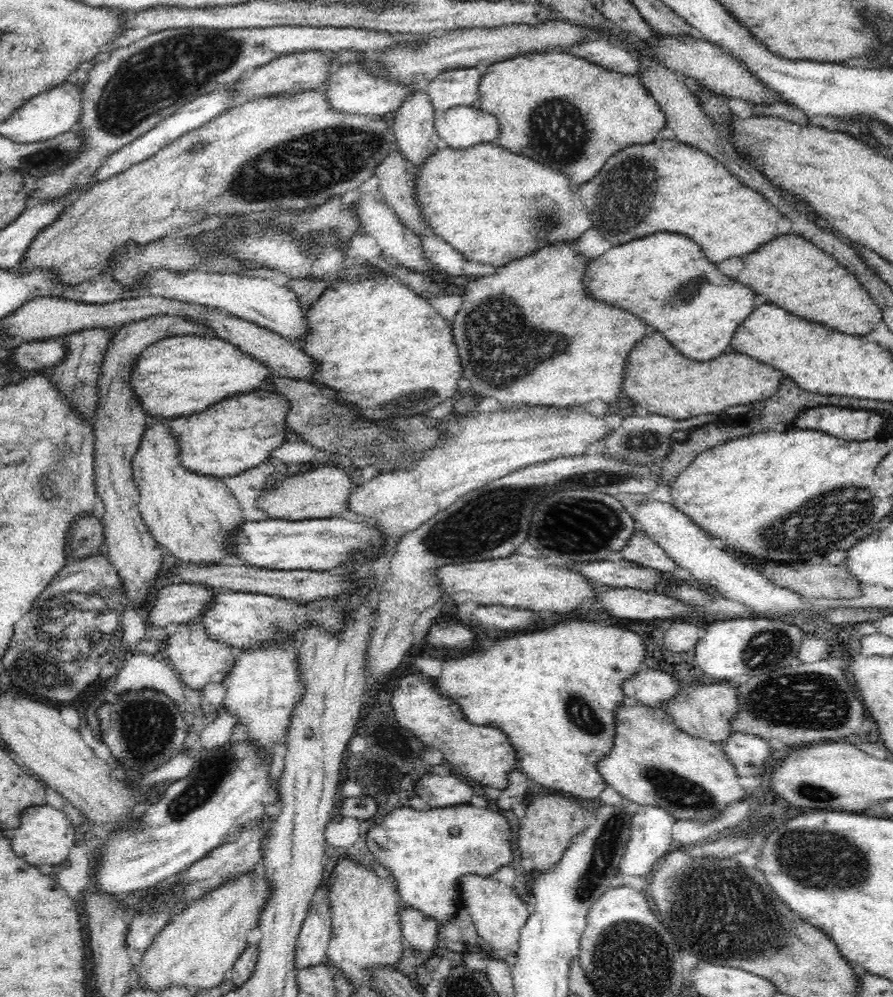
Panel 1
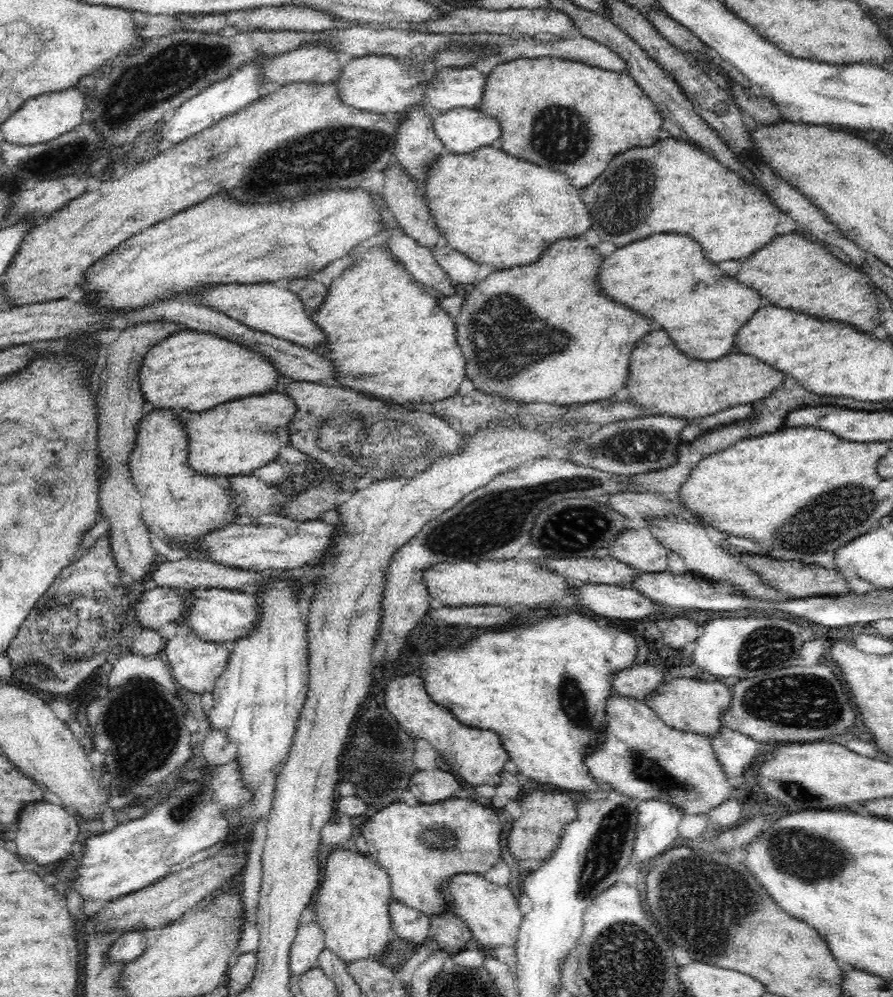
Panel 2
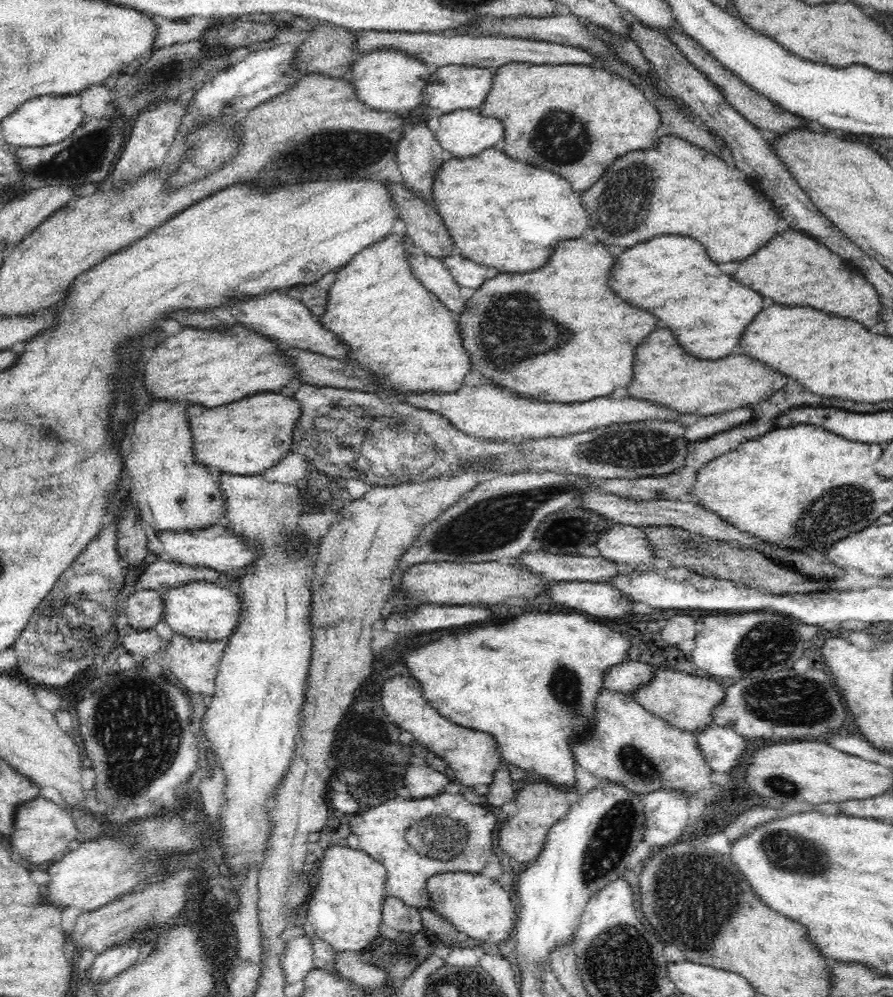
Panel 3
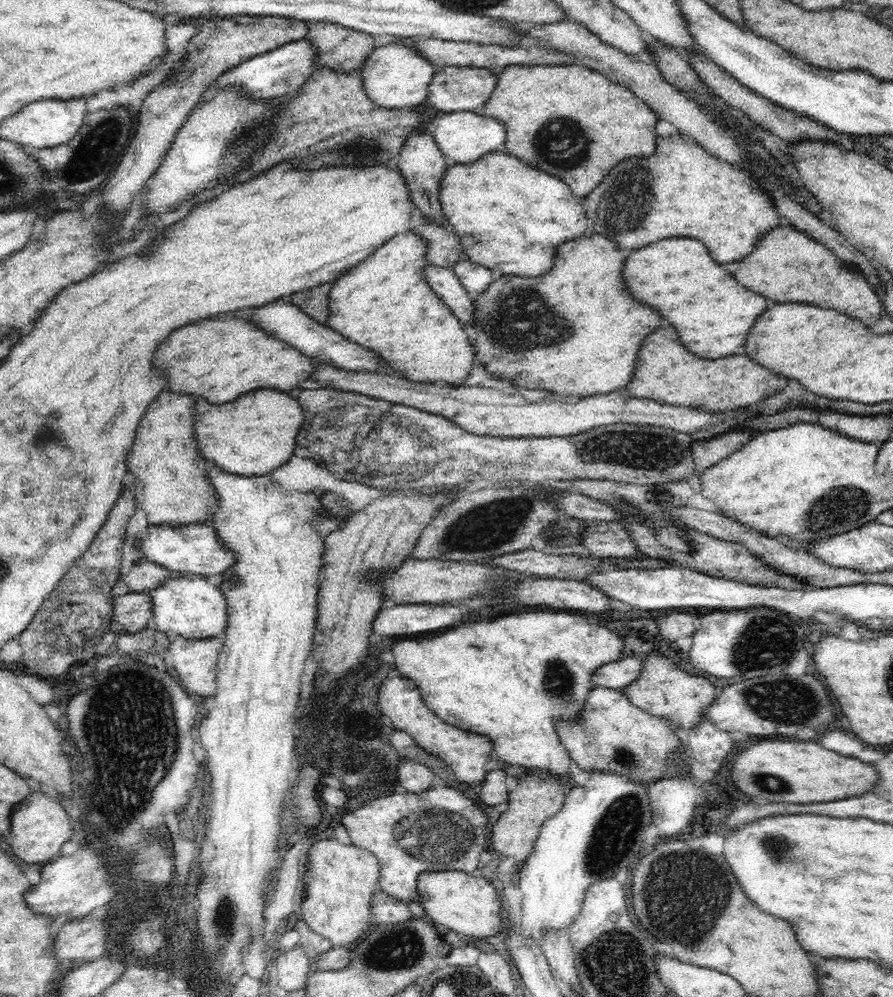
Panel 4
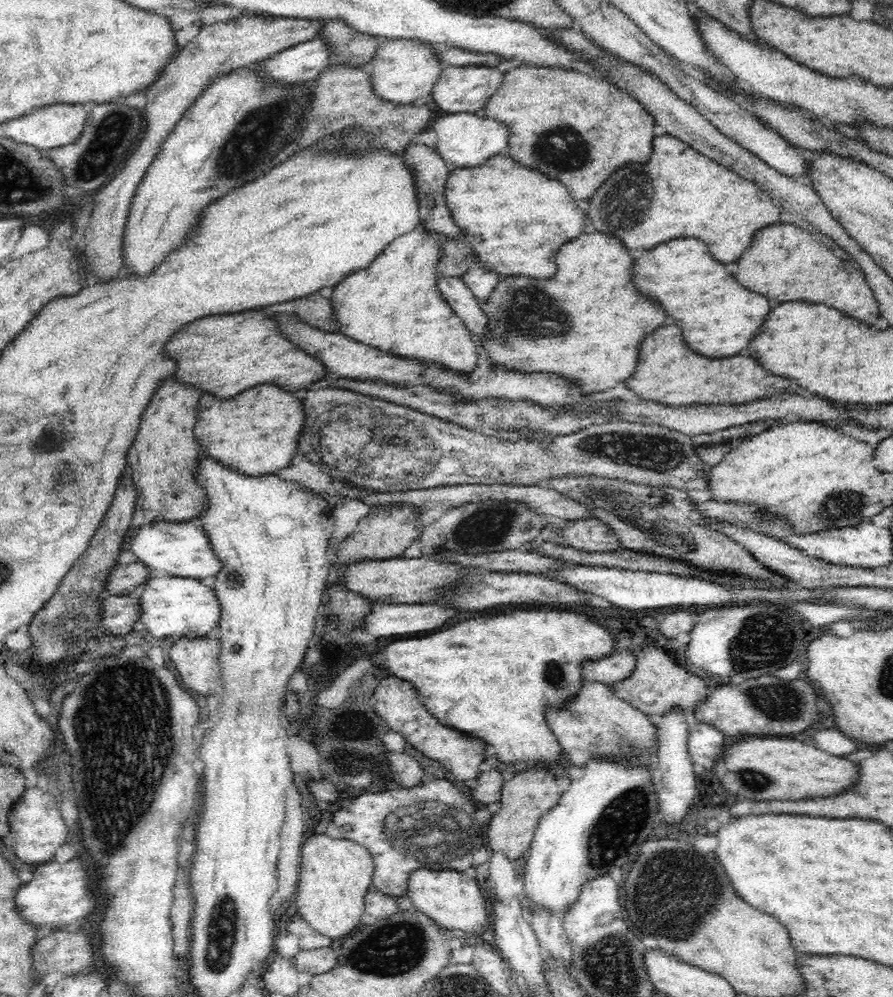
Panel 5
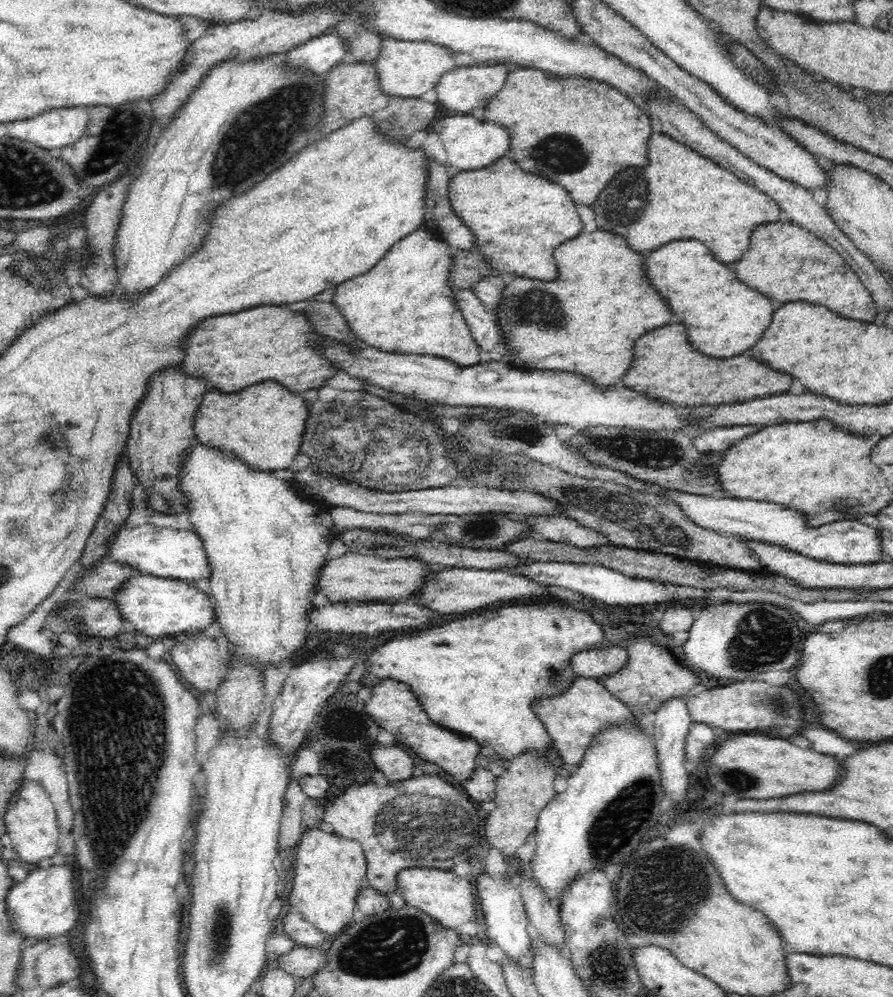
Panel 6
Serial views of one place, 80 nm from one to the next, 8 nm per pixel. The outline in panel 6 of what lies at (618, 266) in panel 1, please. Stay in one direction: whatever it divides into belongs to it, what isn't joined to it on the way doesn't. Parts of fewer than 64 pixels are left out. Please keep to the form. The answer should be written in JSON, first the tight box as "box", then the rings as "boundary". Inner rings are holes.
{"box":[646,240,772,358],"boundary":[[[674,240],[660,246],[646,258],[646,274],[688,328],[688,340],[706,356],[730,358],[742,354],[762,338],[762,332],[772,320],[772,300],[746,288],[700,240]]]}

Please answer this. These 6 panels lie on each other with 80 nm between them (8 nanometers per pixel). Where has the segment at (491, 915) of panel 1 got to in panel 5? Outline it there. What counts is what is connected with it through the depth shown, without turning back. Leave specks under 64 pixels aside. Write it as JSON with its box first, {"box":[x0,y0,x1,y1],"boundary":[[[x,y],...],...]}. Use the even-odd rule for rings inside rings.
{"box":[406,867,492,930],"boundary":[[[420,867],[409,876],[409,892],[406,896],[412,901],[417,911],[429,916],[439,927],[450,930],[472,930],[474,926],[490,924],[492,910],[484,900],[484,890],[468,874],[451,869],[434,871]]]}

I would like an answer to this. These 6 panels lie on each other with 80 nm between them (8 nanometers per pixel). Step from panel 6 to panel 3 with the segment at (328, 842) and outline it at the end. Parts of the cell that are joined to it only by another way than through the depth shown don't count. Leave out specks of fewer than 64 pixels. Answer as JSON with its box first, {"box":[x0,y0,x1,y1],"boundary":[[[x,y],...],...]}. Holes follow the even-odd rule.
{"box":[304,845,387,972],"boundary":[[[331,845],[322,850],[319,857],[320,869],[317,871],[318,882],[316,888],[307,900],[304,932],[312,937],[313,964],[316,969],[335,972],[335,958],[339,954],[358,954],[363,956],[366,950],[370,950],[376,940],[380,938],[381,908],[385,897],[387,870],[372,856],[363,850],[357,850],[348,846]]]}

